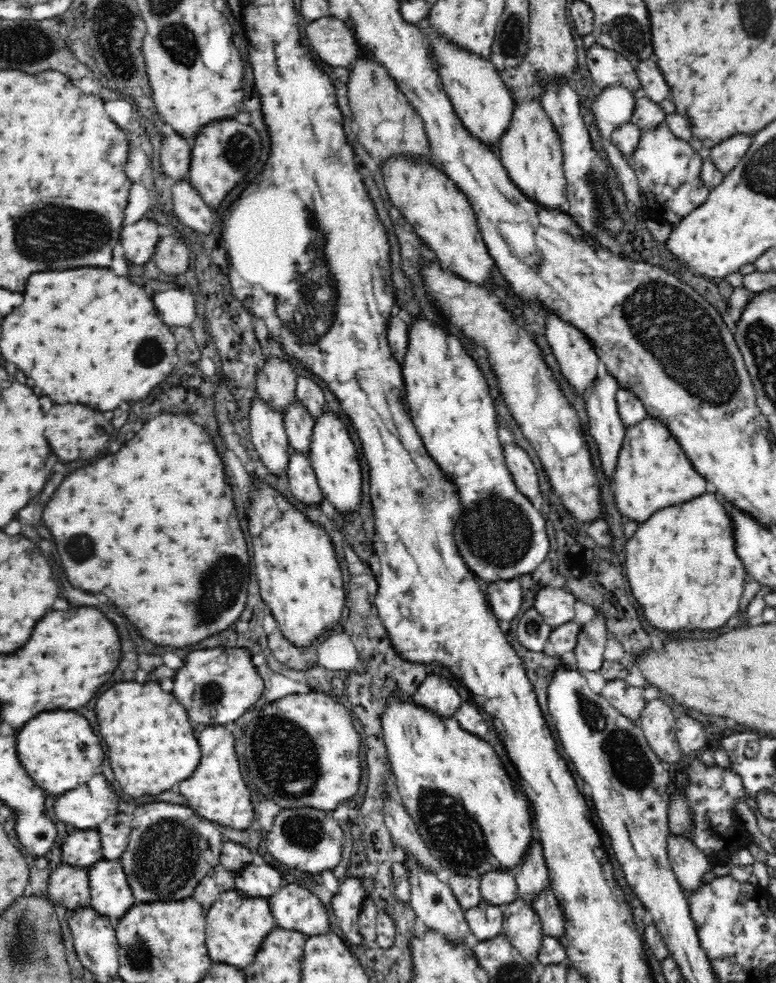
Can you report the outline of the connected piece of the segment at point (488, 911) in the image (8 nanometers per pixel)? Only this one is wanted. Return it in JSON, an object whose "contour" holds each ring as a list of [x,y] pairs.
{"contour":[[[483,900],[478,906],[465,911],[465,919],[474,941],[487,941],[503,934],[504,915],[500,905]]]}

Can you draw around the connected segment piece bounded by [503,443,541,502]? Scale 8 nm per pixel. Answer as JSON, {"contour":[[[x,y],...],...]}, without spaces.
{"contour":[[[504,444],[503,453],[505,461],[514,483],[521,494],[524,494],[531,502],[538,494],[541,494],[536,467],[529,454],[522,447],[515,444]]]}

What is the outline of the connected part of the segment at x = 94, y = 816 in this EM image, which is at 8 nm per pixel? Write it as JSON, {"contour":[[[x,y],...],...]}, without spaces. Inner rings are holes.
{"contour":[[[96,774],[84,786],[54,798],[56,820],[70,822],[80,830],[96,830],[108,816],[118,814],[118,796],[102,774]]]}

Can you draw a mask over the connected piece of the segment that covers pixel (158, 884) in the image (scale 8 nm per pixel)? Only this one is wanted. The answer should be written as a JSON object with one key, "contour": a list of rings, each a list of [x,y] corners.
{"contour":[[[152,802],[138,806],[134,812],[128,846],[119,858],[136,902],[170,902],[192,897],[200,880],[213,866],[220,864],[220,846],[224,839],[225,832],[221,826],[210,821],[204,822],[190,808],[170,802]]]}

